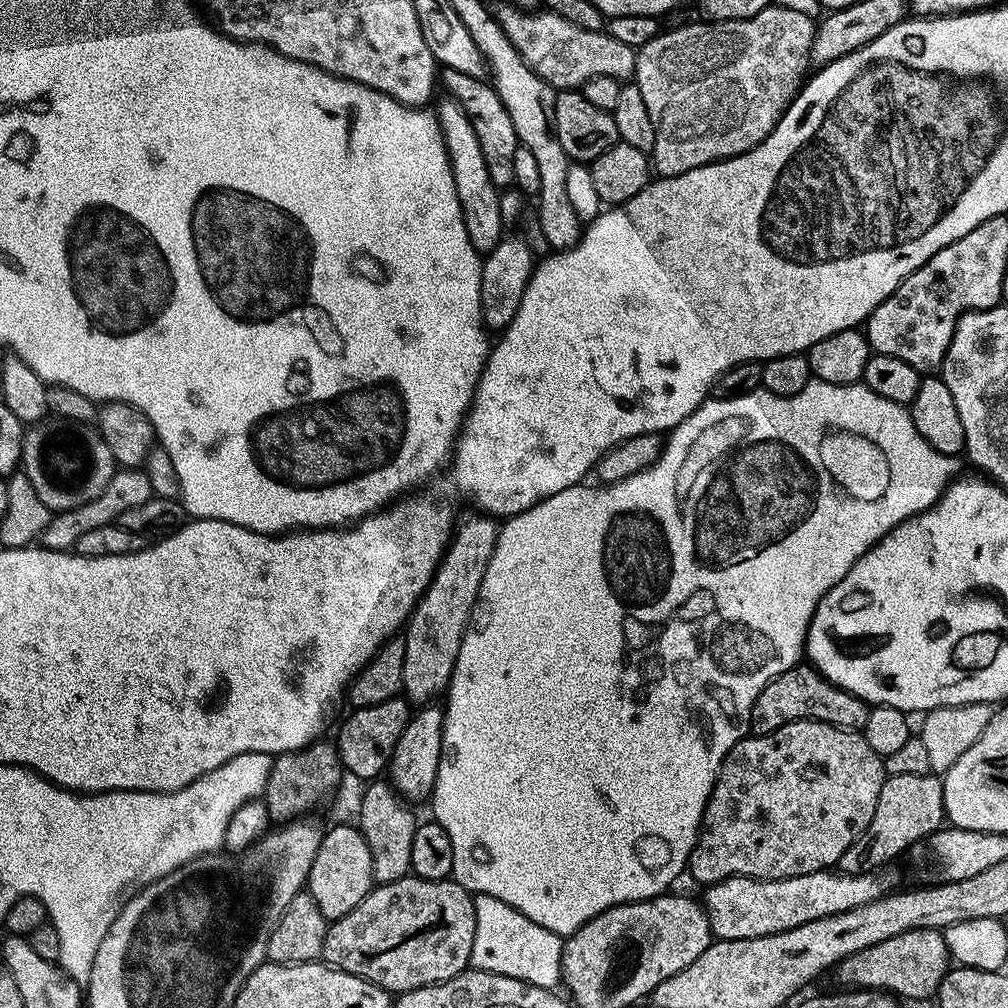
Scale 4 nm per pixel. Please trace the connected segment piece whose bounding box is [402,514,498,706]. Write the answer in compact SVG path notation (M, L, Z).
M487 514L475 515L464 516L461 520L459 517L448 547L440 557L440 565L436 567L427 590L420 595L420 601L402 632L406 646L406 662L402 662L403 695L416 706L433 703L448 691L464 630L472 616L488 559L496 545L497 521Z

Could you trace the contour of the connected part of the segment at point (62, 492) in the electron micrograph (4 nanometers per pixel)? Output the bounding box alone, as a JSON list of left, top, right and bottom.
[19,418,118,513]

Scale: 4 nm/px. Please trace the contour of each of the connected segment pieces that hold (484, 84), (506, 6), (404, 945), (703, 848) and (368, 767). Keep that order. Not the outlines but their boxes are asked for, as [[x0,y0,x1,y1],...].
[[438,68,520,190],[494,2,637,90],[323,874,475,994],[687,720,885,886],[334,696,413,782]]

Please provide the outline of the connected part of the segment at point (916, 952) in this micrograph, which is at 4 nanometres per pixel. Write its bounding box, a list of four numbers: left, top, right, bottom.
[834,928,950,1000]

